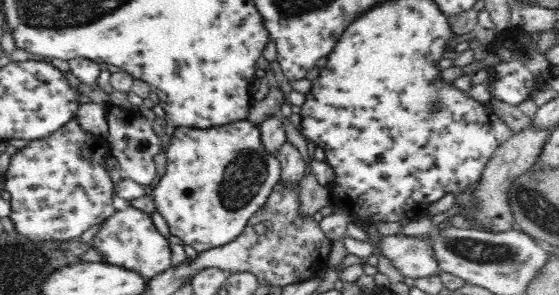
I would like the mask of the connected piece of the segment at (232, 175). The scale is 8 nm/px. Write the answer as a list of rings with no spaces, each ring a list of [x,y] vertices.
[[[245,119],[210,129],[176,128],[174,135],[166,138],[164,151],[166,171],[153,190],[154,205],[169,225],[171,235],[180,237],[186,245],[201,253],[236,241],[246,223],[263,207],[279,183],[279,160],[264,151],[260,142],[260,128]]]

